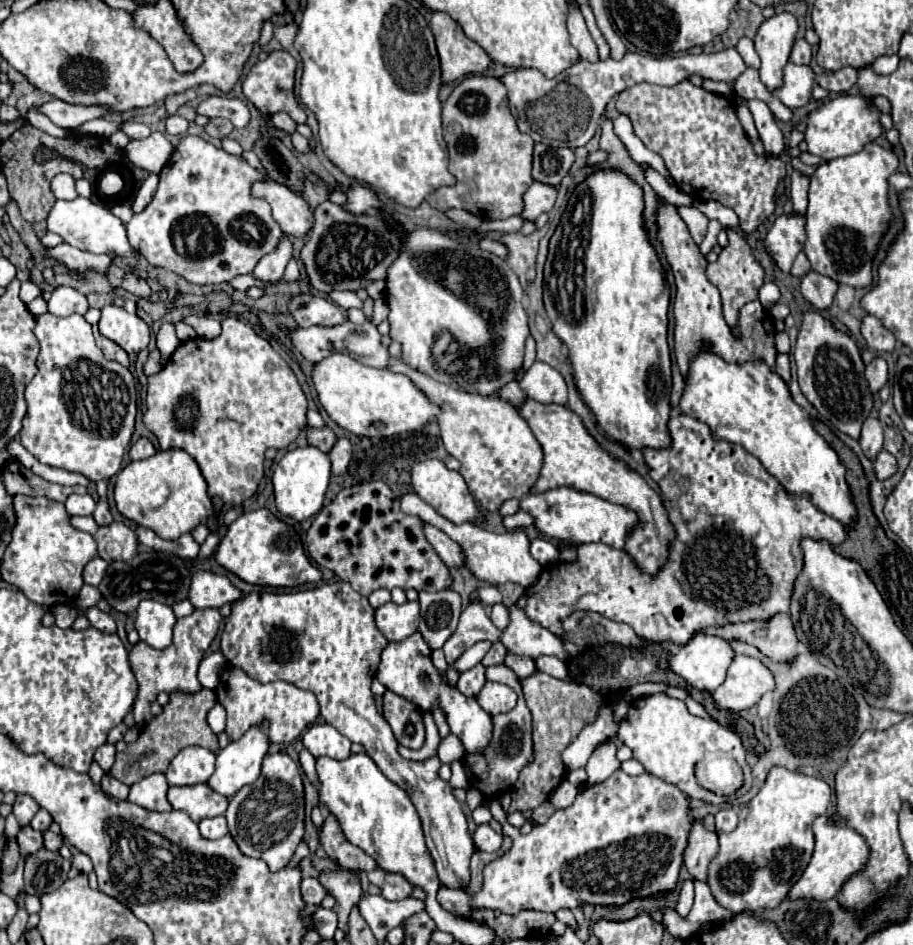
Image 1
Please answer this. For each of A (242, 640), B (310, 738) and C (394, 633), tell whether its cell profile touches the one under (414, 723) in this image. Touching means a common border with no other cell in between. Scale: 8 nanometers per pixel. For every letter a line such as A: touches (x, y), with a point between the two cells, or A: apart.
A: touches (391, 729)
B: apart
C: apart

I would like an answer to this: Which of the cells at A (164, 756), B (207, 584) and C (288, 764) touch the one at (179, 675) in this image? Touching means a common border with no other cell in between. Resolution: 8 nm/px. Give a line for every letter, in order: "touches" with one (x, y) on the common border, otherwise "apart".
A: touches (185, 692)
B: touches (207, 607)
C: apart

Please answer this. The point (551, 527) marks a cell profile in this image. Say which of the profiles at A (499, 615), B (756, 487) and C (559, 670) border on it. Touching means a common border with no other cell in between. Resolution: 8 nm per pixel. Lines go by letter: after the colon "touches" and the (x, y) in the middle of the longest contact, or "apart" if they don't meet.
A: apart
B: touches (603, 543)
C: apart

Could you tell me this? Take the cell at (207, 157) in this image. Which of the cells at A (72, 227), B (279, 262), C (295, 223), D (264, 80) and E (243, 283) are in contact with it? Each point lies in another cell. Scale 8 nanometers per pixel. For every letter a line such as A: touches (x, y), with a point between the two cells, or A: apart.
A: touches (128, 240)
B: touches (268, 253)
C: touches (267, 203)
D: apart
E: touches (237, 276)

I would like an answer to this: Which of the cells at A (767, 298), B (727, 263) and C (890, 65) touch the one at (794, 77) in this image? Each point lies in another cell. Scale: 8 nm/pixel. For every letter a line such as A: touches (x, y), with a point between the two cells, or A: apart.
A: apart
B: apart
C: apart

